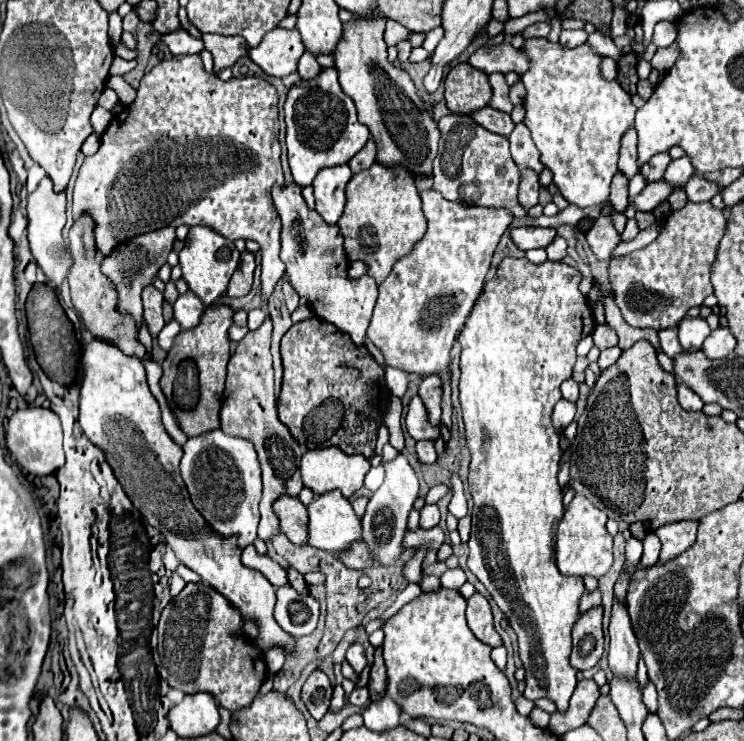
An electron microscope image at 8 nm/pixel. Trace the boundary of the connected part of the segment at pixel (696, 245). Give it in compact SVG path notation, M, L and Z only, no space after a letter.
M687 203L683 209L671 211L665 217L665 227L659 237L643 249L637 249L623 257L613 257L609 261L609 283L615 295L615 303L621 309L623 319L633 327L651 327L655 331L675 327L691 307L703 305L703 299L713 293L709 281L709 269L715 261L717 245L725 235L725 215L711 203Z

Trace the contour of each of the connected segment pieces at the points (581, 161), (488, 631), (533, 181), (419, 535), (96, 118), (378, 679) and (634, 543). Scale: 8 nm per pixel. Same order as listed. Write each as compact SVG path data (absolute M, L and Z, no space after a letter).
M529 37L525 39L521 49L529 59L529 71L521 75L521 81L527 89L527 115L523 123L529 127L533 143L541 153L541 163L553 173L553 183L571 205L589 207L603 203L609 197L609 185L613 175L617 173L619 139L627 131L627 127L633 125L635 105L631 103L631 95L623 91L617 81L605 81L599 75L601 55L593 53L589 45L565 49L545 37Z
M475 593L473 597L467 599L467 623L471 627L471 631L475 633L475 637L483 643L487 643L489 647L501 647L503 641L499 637L499 633L493 627L493 615L491 615L491 605L489 601Z
M523 169L521 171L521 185L519 185L519 203L529 209L537 203L537 191L539 191L539 179L533 171Z
M437 525L433 529L422 529L419 531L407 530L403 546L405 549L411 547L427 547L427 549L439 549L443 545L443 529Z
M95 107L95 111L91 113L93 133L95 133L95 135L101 135L101 133L109 127L111 119L113 119L113 113L111 113L111 111L107 111L107 109L103 109L103 107Z
M382 647L375 649L373 665L371 665L371 675L369 675L369 691L371 699L377 701L385 693L385 683L387 683L387 674L384 659L382 656Z
M631 537L629 541L627 541L627 545L625 545L625 555L627 555L627 561L625 561L625 565L627 567L639 567L639 559L641 559L641 541L639 539L635 539L635 537Z

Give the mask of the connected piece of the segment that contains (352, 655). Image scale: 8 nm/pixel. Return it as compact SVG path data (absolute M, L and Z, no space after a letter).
M353 643L353 645L349 647L349 651L347 651L347 661L349 661L349 665L351 665L357 673L361 673L361 671L365 669L367 659L365 659L365 649L363 649L361 643Z

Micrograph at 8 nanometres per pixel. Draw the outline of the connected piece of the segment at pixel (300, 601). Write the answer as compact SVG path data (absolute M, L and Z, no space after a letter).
M291 585L277 589L275 621L293 639L311 635L317 627L317 619L319 619L319 603L311 595L297 593Z

